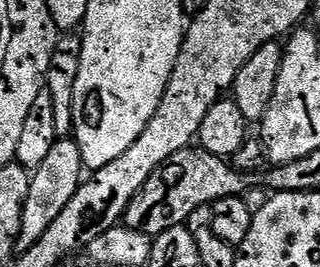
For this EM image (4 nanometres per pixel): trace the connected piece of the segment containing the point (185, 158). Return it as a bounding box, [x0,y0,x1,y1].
[122,145,252,236]

